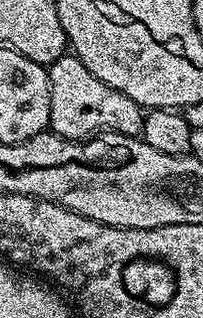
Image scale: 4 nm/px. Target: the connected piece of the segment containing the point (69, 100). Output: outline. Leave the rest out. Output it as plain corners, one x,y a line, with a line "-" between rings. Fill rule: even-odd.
66,53
59,56
54,63
48,64
47,70
51,85
49,127
52,134
78,141
107,131
140,136
146,112
138,103
131,101
131,97
119,93
119,89
111,89
111,85
99,81
99,77
91,74
76,55

